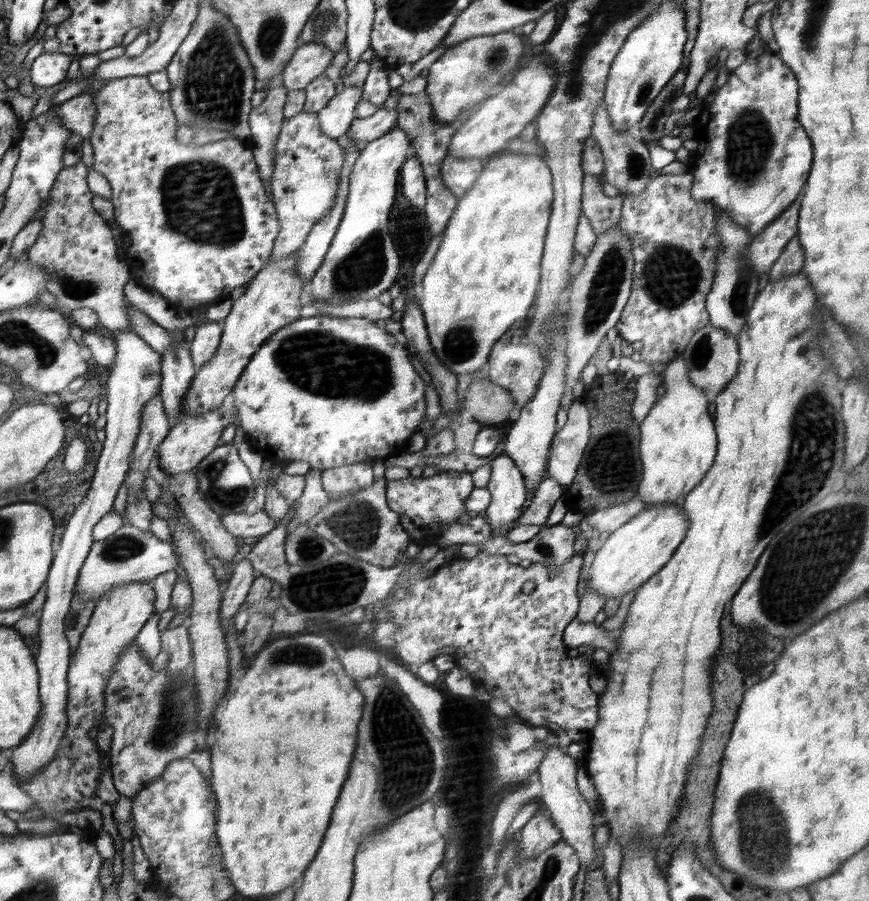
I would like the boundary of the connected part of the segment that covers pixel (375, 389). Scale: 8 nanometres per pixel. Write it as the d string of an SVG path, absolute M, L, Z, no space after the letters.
M326 314L316 315L309 318L298 317L296 321L286 325L286 330L278 330L266 346L258 351L258 358L250 362L250 370L246 370L246 378L234 385L233 397L234 408L236 409L237 420L240 427L252 444L252 446L264 457L273 463L285 464L293 461L303 461L310 465L310 468L326 470L329 468L348 466L350 464L364 463L368 458L378 458L380 452L390 452L395 455L403 451L404 440L408 440L412 434L416 434L416 428L422 426L422 412L416 408L416 404L424 398L426 386L422 378L416 374L414 366L408 360L408 352L390 336L385 328L378 328L374 321L363 317L329 317Z

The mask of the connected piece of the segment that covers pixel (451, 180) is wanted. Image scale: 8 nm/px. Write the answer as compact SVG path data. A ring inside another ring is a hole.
M446 154L441 164L441 176L448 190L460 199L475 185L484 167L484 163L476 158Z

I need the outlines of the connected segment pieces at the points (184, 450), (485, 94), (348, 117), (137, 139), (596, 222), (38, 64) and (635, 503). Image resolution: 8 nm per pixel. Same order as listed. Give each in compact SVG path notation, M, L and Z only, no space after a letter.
M219 408L206 414L184 416L181 422L174 425L168 439L161 445L159 467L168 476L182 474L182 472L190 470L195 471L206 458L222 445L222 434L228 425L230 425L229 418L224 418Z
M512 31L472 37L446 49L428 68L425 92L432 105L434 120L455 125L463 112L475 110L479 104L481 106L481 102L484 103L494 95L494 87L516 70L522 54L524 42Z
M356 86L346 87L338 98L333 98L317 113L320 130L331 139L346 135L355 118L356 105L363 100L362 90Z
M148 75L113 79L98 91L95 98L97 98L95 101L98 105L98 114L96 117L96 128L91 136L95 150L95 169L100 174L104 174L106 178L109 178L112 183L112 202L115 206L117 222L128 234L128 238L132 242L130 248L128 248L126 262L130 265L133 272L133 280L146 287L146 290L149 290L151 293L165 296L173 308L180 310L180 312L198 309L200 304L208 304L208 302L214 302L214 300L218 302L232 297L235 288L245 285L249 280L252 280L261 272L263 266L269 262L268 258L270 258L274 240L278 236L278 230L281 229L276 210L274 210L274 204L268 200L266 190L264 190L264 186L260 182L261 176L258 176L258 168L260 167L253 157L253 150L248 150L242 144L242 140L236 137L204 146L186 146L179 143L176 136L178 136L178 128L181 126L179 125L177 111L173 107L173 95L170 91L158 92L150 84Z
M585 174L585 178L583 178L582 210L597 236L618 225L624 199L625 197L622 194L612 198L603 193L602 175Z
M62 51L40 55L30 68L34 86L60 86L66 81L68 70L75 58L78 56Z
M634 496L626 504L597 509L584 520L583 527L589 529L593 535L599 535L601 532L614 532L645 508L642 498Z

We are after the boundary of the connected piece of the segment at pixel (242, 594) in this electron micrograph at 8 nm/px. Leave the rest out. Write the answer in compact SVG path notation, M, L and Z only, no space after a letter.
M243 558L243 560L235 566L234 573L226 587L226 592L224 592L222 610L220 610L223 629L226 632L230 630L230 624L233 623L233 618L239 607L245 602L256 574L248 558Z

